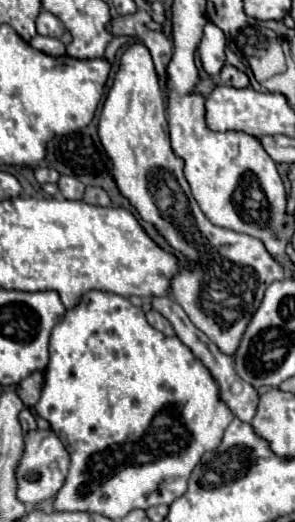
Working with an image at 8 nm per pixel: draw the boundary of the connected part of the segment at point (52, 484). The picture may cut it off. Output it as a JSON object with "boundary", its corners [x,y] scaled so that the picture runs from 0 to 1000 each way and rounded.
{"boundary":[[[119,824],[112,831],[92,828],[85,831],[85,870],[71,877],[71,893],[58,897],[58,920],[64,920],[58,954],[71,954],[71,962],[98,969],[186,954],[234,904],[234,885],[241,885],[234,866],[180,824]]]}

